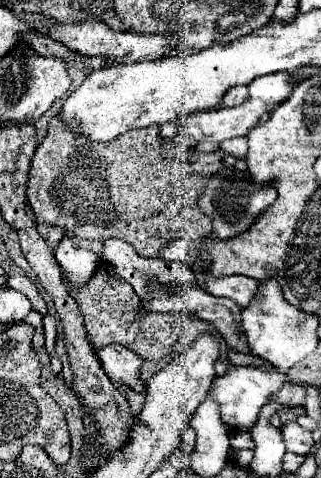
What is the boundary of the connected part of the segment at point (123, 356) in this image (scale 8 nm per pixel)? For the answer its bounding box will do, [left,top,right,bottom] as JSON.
[96,344,144,392]

